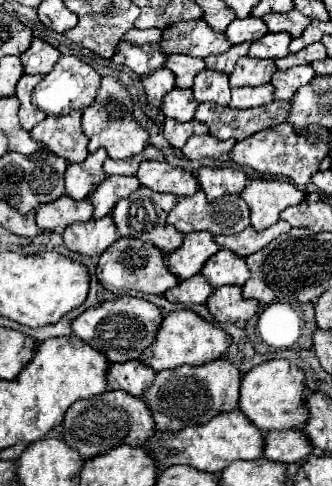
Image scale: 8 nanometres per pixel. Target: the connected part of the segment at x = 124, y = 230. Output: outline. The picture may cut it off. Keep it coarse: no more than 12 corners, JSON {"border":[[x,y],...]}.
{"border":[[140,186],[114,206],[120,236],[170,254],[184,238],[166,216],[176,196]]}

